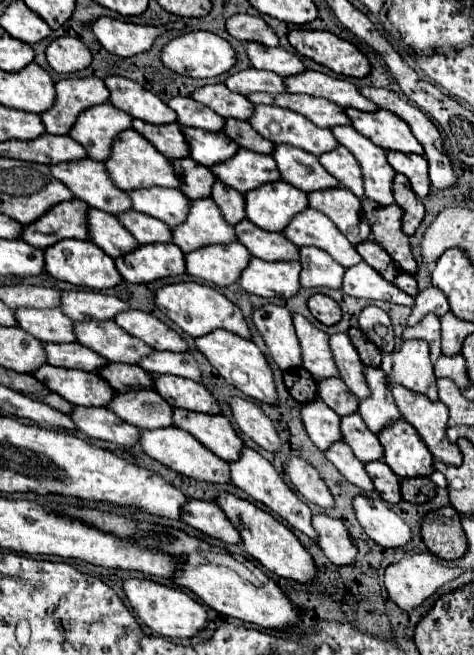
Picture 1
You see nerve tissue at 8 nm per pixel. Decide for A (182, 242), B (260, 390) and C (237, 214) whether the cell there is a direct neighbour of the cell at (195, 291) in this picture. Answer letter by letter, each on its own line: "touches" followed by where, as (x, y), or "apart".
A: apart
B: touches (224, 329)
C: apart

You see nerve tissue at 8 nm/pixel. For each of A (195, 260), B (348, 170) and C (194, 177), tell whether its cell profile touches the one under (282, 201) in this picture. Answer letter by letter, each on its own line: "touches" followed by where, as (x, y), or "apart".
A: apart
B: apart
C: apart

